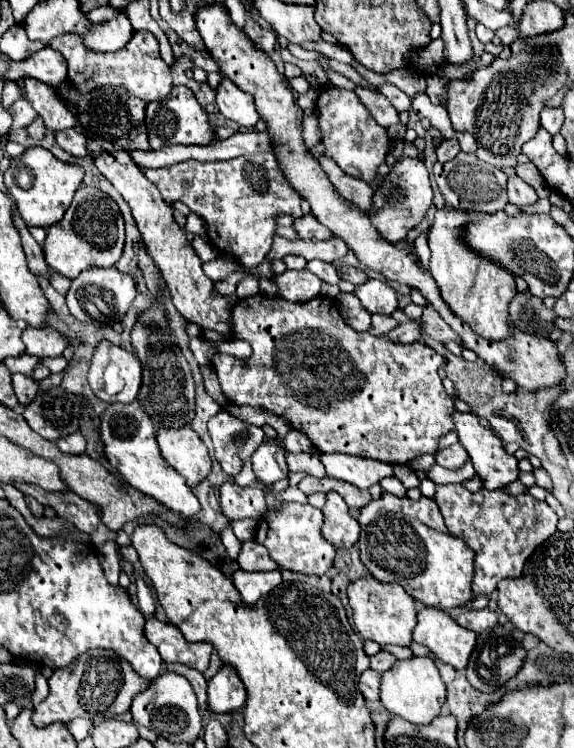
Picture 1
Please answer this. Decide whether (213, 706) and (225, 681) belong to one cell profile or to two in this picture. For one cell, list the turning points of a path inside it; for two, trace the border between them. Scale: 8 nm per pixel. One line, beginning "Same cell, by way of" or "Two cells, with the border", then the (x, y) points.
Same cell, by way of (223, 695)

